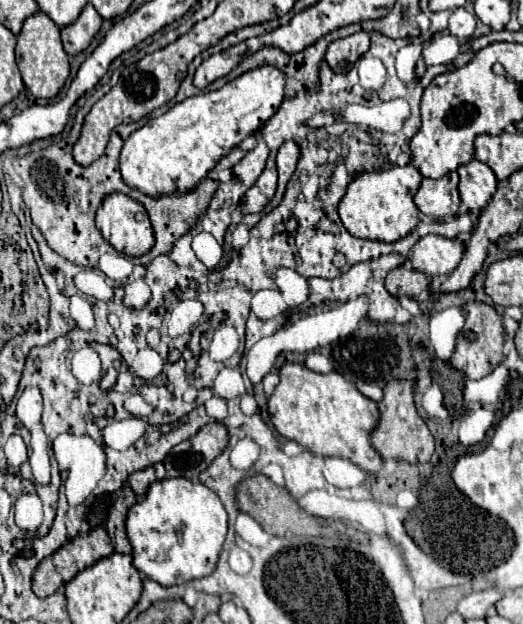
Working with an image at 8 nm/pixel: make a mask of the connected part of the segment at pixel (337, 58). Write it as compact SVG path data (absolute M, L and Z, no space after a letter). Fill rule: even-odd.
M354 33L346 39L334 41L326 51L326 63L336 73L348 73L354 63L368 51L370 47L370 33Z

